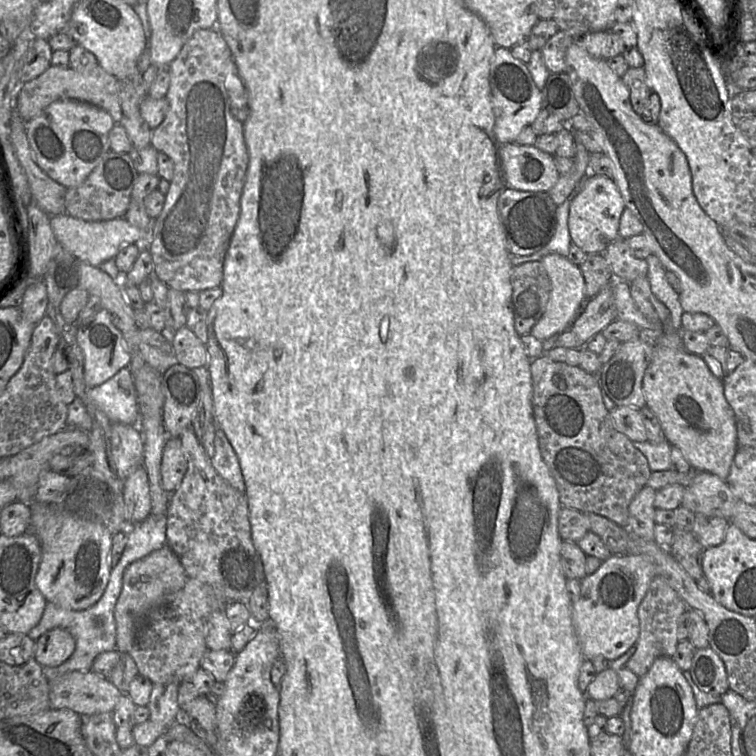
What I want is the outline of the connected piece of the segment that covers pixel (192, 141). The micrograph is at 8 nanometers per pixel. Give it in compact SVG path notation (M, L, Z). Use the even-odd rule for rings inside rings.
M216 28L200 29L183 45L175 59L168 65L167 71L170 75L170 84L165 98L168 101L168 112L162 123L152 130L151 145L157 151L169 156L174 164L174 175L170 182L168 193L165 196L164 207L153 221L153 231L151 239L146 240L142 246L148 249L154 263L154 275L158 277L169 288L181 292L199 292L206 289L221 287L223 279L224 258L229 247L230 239L236 226L240 214L240 198L246 179L246 172L249 164L249 154L244 140L243 123L237 121L231 114L230 100L226 90L226 76L228 74L238 74L230 48L222 35Z

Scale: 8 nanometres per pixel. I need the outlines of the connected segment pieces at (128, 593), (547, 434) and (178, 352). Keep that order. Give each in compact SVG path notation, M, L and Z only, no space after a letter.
M168 545L129 564L123 572L122 588L114 608L115 650L121 653L129 653L135 640L139 620L168 596L181 590L187 578L181 562Z
M545 355L531 360L533 385L532 408L536 423L541 456L555 479L562 507L592 513L626 528L629 505L651 476L646 457L612 423L604 405L603 390L598 375L592 375L579 366L556 362Z
M186 326L174 331L170 337L177 363L190 369L208 365L206 346Z

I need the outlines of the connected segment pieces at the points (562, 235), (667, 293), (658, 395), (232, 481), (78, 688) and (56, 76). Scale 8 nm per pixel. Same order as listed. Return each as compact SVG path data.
M586 160L584 165L584 176L580 179L577 186L573 189L563 204L557 207L555 230L549 242L541 250L532 255L516 256L510 254L510 261L513 266L525 262L540 261L543 257L551 253L567 256L570 244L572 243L568 229L569 207L573 198L579 193L585 178L590 176L587 175L588 162L589 161Z
M654 254L645 258L648 264L647 278L651 291L655 297L664 304L670 312L669 323L678 330L681 325L681 318L684 310L680 304L679 294L669 284L666 278L667 270L664 268L658 257Z
M652 342L653 358L647 367L642 387L646 406L658 418L666 440L682 452L692 469L709 472L726 480L737 448L737 428L734 412L724 396L722 380L715 377L701 355L686 349L673 349L659 342Z
M218 428L214 438L214 454L210 458L215 471L233 488L245 493L245 483L238 457L225 433Z
M73 671L73 672L69 672L67 674L64 674L63 676L56 678L52 681L49 682L49 700L50 700L50 705L52 709L70 709L75 711L76 713L78 713L81 716L89 716L89 715L94 715L94 714L100 714L100 713L112 713L120 696L122 694L126 694L126 693L122 693L120 692L107 678L107 676L100 674L100 673L95 673L95 672L79 672L79 671Z
M99 65L83 73L70 67L49 66L38 77L20 85L15 111L24 121L28 121L38 116L47 106L57 100L78 100L93 104L109 113L116 124L119 124L123 118L119 99L119 80Z

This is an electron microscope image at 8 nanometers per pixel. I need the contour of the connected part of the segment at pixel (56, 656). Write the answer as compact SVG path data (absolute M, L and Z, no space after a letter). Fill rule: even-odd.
M53 628L36 640L35 660L42 667L58 667L75 651L75 639L64 628Z

